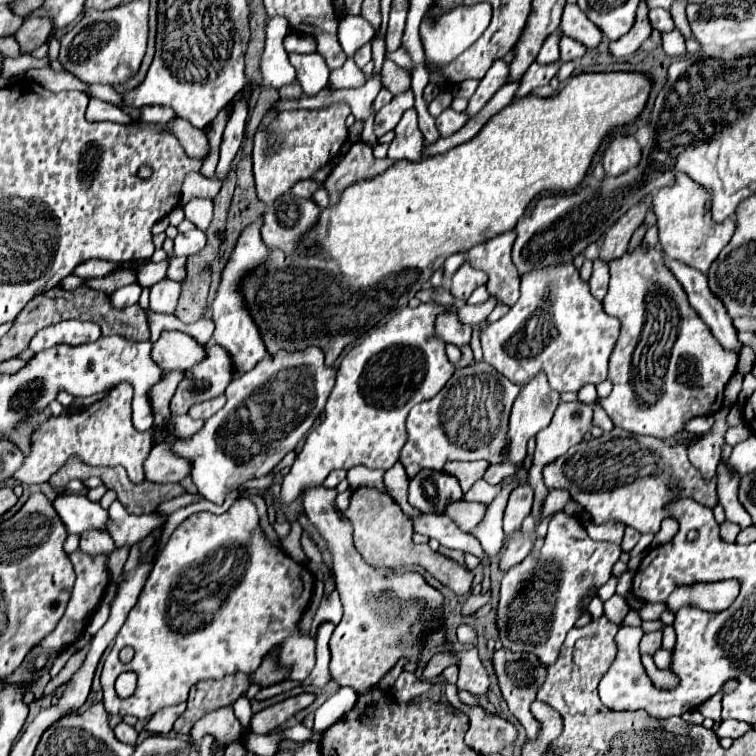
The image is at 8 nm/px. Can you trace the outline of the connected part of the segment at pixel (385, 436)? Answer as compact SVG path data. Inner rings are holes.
M438 304L404 308L392 320L370 331L340 362L336 384L326 402L326 418L316 426L292 470L284 476L280 506L290 504L306 488L320 486L332 470L354 466L390 470L406 444L406 416L412 406L436 396L452 378L454 364L448 362L444 342L434 332Z

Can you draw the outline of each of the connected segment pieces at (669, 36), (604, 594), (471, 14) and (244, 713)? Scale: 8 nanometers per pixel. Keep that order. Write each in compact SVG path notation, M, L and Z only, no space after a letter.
M678 29L662 33L662 47L665 53L671 57L686 54L685 39Z
M612 576L607 583L605 583L598 591L598 596L600 599L605 602L610 597L612 597L616 592L616 586L617 586L618 578L615 576Z
M476 4L472 8L458 6L446 14L442 14L438 20L432 20L430 14L426 14L422 20L422 26L420 26L420 36L422 36L422 44L426 50L428 62L436 68L450 64L456 56L460 56L464 50L468 50L480 38L480 34L490 24L490 16L492 16L490 4Z
M240 696L236 702L234 702L234 714L236 714L236 718L240 720L240 724L242 724L242 738L250 732L250 716L252 716L252 712L250 712L250 702L248 702L248 698L246 696Z

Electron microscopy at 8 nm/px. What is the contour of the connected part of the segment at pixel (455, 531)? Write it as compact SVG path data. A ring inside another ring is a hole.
M422 514L422 516L410 516L414 532L424 534L428 538L436 538L440 546L452 548L452 550L462 550L478 556L482 564L482 594L490 590L490 558L482 550L480 542L472 538L470 534L462 532L448 516L434 516L434 514Z

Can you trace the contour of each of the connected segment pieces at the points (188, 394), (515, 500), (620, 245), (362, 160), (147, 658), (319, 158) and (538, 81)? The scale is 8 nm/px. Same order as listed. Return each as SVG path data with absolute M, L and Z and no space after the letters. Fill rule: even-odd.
M218 344L206 346L206 358L184 372L182 382L170 402L172 414L186 414L190 406L224 394L232 380L232 360Z
M528 484L518 486L510 494L510 500L508 500L508 506L506 506L506 512L504 512L504 532L506 532L506 536L520 530L522 520L532 510L532 502L534 502L534 490Z
M648 196L644 202L640 202L638 206L630 208L628 214L624 214L604 236L604 242L600 246L600 258L602 262L608 260L616 260L618 256L622 256L628 250L630 238L634 234L634 230L642 224L648 208L650 208L650 200L652 196Z
M366 142L352 144L348 154L338 162L338 166L330 172L330 176L324 182L330 194L330 204L336 204L344 188L348 188L350 184L364 178L378 176L384 170L388 170L392 164L394 162L390 158L384 158L384 160L374 158L372 148Z
M238 498L224 514L216 516L216 514L210 514L210 512L198 512L198 514L192 514L188 516L174 532L172 536L168 538L168 542L164 544L164 548L160 550L158 554L158 560L154 564L154 570L144 586L144 590L140 592L140 598L136 602L136 606L132 608L132 612L128 614L122 630L118 632L116 636L116 642L110 650L110 654L106 656L104 660L104 668L102 668L102 676L100 676L100 686L102 686L102 692L104 692L104 708L108 714L120 714L120 716L126 716L126 714L132 714L140 720L146 720L150 718L154 712L158 712L160 708L166 708L166 706L176 706L180 702L186 702L188 698L188 690L198 684L200 680L206 680L206 678L222 678L222 676L228 676L228 674L234 674L234 672L244 672L244 674L252 674L264 660L266 654L278 650L278 666L288 670L288 680L296 680L296 682L302 682L306 680L306 676L312 672L314 668L314 660L316 660L316 644L314 644L314 638L310 634L306 634L302 628L300 628L300 622L302 622L302 616L312 600L312 594L314 594L314 574L304 566L304 564L298 564L294 562L286 552L282 552L282 548L278 544L274 544L260 528L260 520L258 520L258 512L256 512L256 506L250 502L250 500L244 500L244 498ZM216 594L226 594L226 600L220 600ZM124 646L132 646L136 650L132 662L128 664L122 664L118 660L118 652L124 648ZM120 672L136 672L138 676L138 686L136 686L136 692L130 696L130 698L118 698L116 690L114 690L114 680L120 676Z
M334 102L318 110L280 112L268 126L260 126L254 134L252 148L256 196L270 206L278 196L286 194L298 180L306 180L318 168L326 166L348 138L348 114L350 106L346 102Z
M534 62L534 64L528 68L526 76L522 76L522 82L520 82L520 86L518 86L518 98L530 96L532 90L538 88L538 86L546 86L546 84L552 80L552 76L556 76L558 68L560 68L560 62L550 64L550 66L542 66L542 64L536 64L536 62Z

